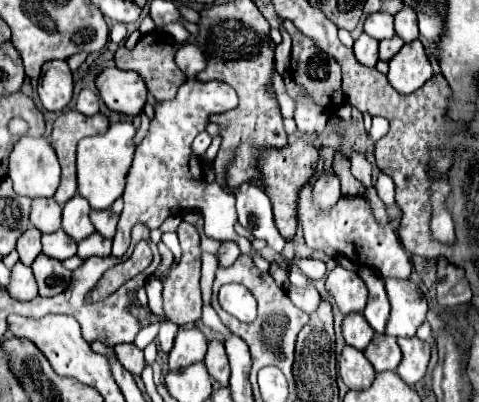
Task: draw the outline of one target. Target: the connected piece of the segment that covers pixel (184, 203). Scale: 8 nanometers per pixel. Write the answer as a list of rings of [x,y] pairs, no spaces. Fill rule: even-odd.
[[[196,78],[186,80],[180,88],[174,100],[160,102],[154,110],[154,118],[150,122],[150,132],[142,140],[142,144],[136,148],[132,168],[128,172],[126,190],[124,190],[124,210],[120,214],[118,232],[114,236],[112,256],[120,258],[128,246],[130,246],[130,232],[134,224],[146,224],[148,228],[160,228],[160,224],[174,214],[180,214],[182,210],[199,210],[204,218],[204,233],[210,238],[216,238],[220,242],[232,240],[240,246],[240,252],[250,254],[254,258],[254,264],[262,274],[268,274],[270,262],[260,258],[252,246],[250,240],[236,234],[236,198],[228,192],[222,192],[218,184],[208,184],[204,180],[204,170],[200,158],[196,158],[190,150],[192,140],[196,134],[200,134],[208,118],[212,114],[222,114],[238,106],[238,96],[234,88],[230,88],[226,82],[200,82]]]

